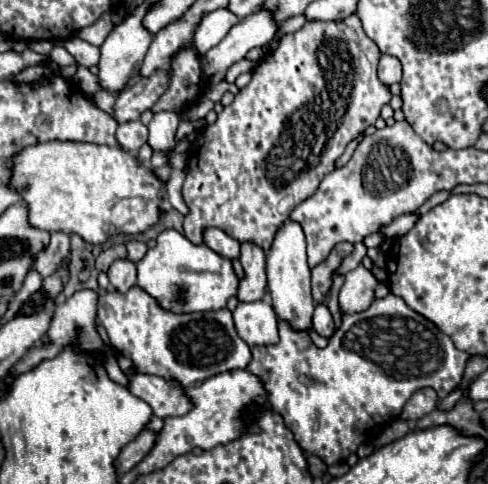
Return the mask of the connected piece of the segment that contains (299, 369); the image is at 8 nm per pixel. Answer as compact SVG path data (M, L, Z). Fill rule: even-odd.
M389 294L389 296L383 298L383 300L375 300L365 312L359 312L359 314L353 314L353 316L343 316L341 328L335 330L335 334L329 338L327 348L317 348L317 346L309 340L309 336L307 336L305 332L295 332L287 322L279 322L279 338L281 338L281 340L279 340L275 346L253 346L253 348L251 348L253 360L251 360L251 364L247 366L247 370L253 372L253 374L257 374L257 376L263 380L265 390L267 390L267 394L269 394L269 406L273 408L273 412L277 412L277 414L283 418L285 426L293 432L293 436L295 436L299 448L301 448L303 452L309 452L309 454L319 456L327 466L337 464L337 462L343 462L349 454L355 454L355 452L357 452L357 448L359 448L359 432L383 430L383 428L387 428L391 422L395 422L395 420L399 418L399 414L401 414L403 404L405 404L417 390L421 390L421 388L433 388L433 390L437 392L439 400L447 398L453 390L459 390L461 380L463 380L463 374L465 374L465 366L467 366L467 362L469 362L469 358L471 358L467 352L457 350L455 344L451 342L451 338L449 338L447 334L443 334L433 322L429 322L427 318L423 318L421 314L417 314L415 310L411 310L411 308L409 308L399 296L395 296L395 294Z

